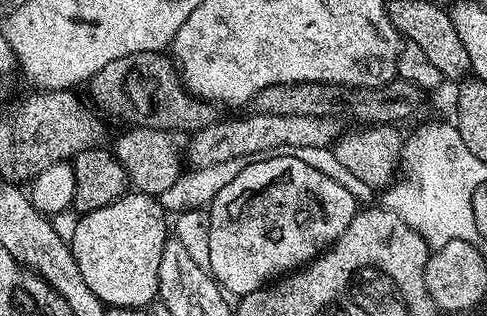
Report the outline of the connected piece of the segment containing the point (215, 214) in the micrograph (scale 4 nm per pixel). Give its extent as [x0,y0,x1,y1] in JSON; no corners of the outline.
[206,155,357,295]

